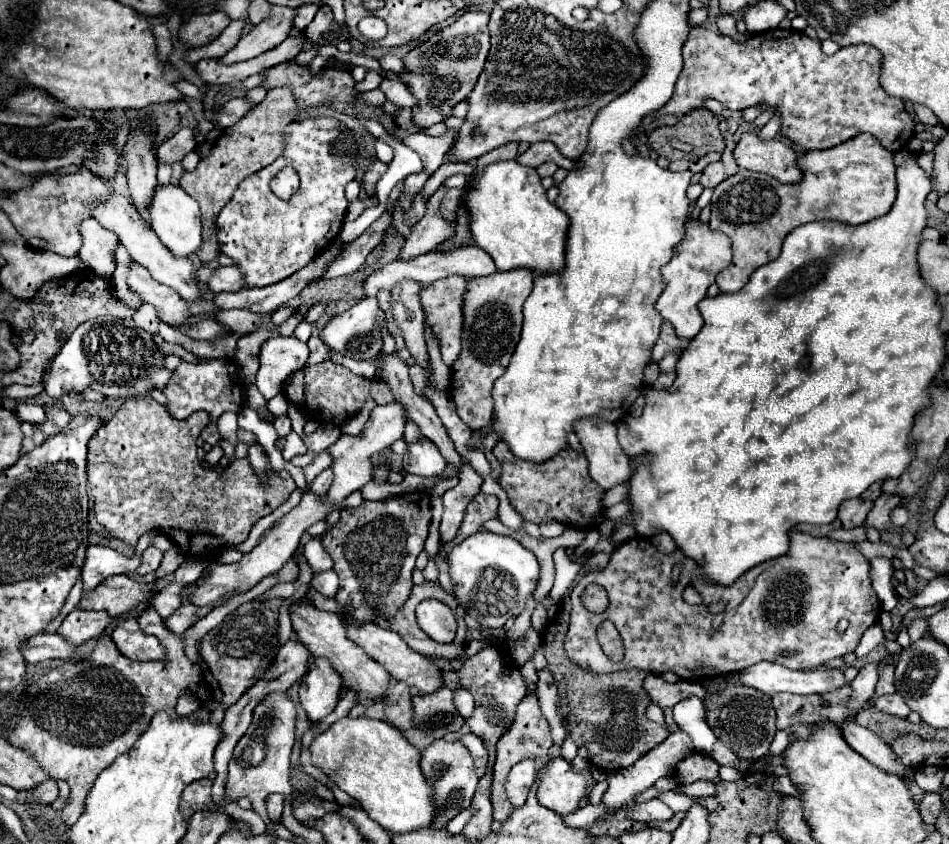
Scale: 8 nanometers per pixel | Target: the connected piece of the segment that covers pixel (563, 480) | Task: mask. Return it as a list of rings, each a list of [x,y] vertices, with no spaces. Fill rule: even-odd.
[[[497,442],[497,446],[493,448],[493,454],[501,464],[499,484],[507,492],[511,506],[523,516],[523,520],[539,524],[545,518],[545,520],[561,522],[571,528],[589,530],[589,528],[599,526],[601,522],[599,518],[605,518],[603,514],[605,490],[589,478],[587,458],[583,454],[573,452],[573,448],[561,450],[559,454],[551,458],[551,462],[543,462],[543,464],[513,458],[511,450],[503,442]],[[535,506],[549,506],[549,510],[545,516],[537,516]]]

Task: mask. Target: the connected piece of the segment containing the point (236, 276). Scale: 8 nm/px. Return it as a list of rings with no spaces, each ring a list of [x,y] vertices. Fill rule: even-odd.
[[[223,266],[223,268],[217,268],[215,274],[211,276],[209,280],[209,288],[213,292],[239,292],[243,290],[247,284],[245,284],[245,278],[243,278],[243,272],[237,268],[237,266]]]

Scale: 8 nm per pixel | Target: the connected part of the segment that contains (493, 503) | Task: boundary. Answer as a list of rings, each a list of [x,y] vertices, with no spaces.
[[[479,492],[469,502],[456,537],[444,545],[445,554],[448,554],[454,546],[461,543],[465,538],[477,532],[485,521],[497,518],[498,505],[499,500],[497,500],[497,496],[489,496],[489,494],[485,496],[485,494]]]

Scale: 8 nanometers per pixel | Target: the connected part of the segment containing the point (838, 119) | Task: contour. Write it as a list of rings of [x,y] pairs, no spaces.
[[[691,26],[689,36],[683,44],[683,62],[685,64],[675,84],[673,98],[663,108],[643,118],[639,126],[641,132],[647,132],[659,116],[673,114],[677,118],[683,118],[685,114],[703,108],[705,98],[715,98],[727,110],[743,110],[743,108],[765,102],[771,110],[777,110],[777,114],[783,116],[781,132],[783,136],[791,138],[799,146],[801,152],[817,150],[817,148],[833,148],[835,144],[851,140],[863,132],[873,134],[887,150],[895,152],[895,150],[905,148],[909,138],[913,136],[915,122],[905,110],[903,100],[889,96],[879,84],[881,52],[869,44],[845,46],[833,56],[827,56],[819,48],[819,40],[799,34],[797,30],[777,28],[777,30],[753,34],[753,38],[747,44],[739,44],[739,42],[729,40],[723,34],[715,34],[709,28]]]

